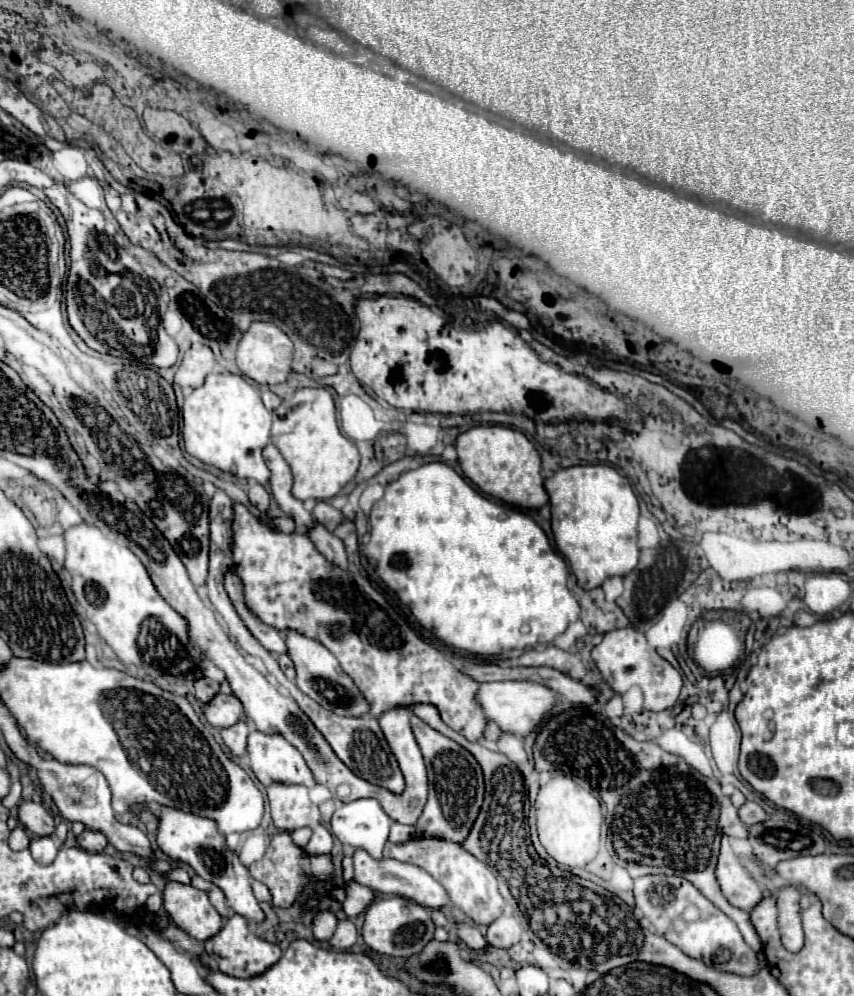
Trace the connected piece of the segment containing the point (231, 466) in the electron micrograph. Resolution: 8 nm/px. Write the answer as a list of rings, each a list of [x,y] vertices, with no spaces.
[[[218,373],[218,375],[208,375],[204,385],[194,389],[186,399],[182,407],[182,417],[184,417],[184,449],[192,457],[204,461],[206,465],[218,467],[226,473],[232,473],[242,479],[252,479],[260,483],[262,487],[270,489],[270,469],[266,467],[262,459],[262,449],[270,441],[270,425],[272,425],[272,413],[264,407],[260,399],[260,389],[250,385],[242,375],[232,375],[232,373]]]

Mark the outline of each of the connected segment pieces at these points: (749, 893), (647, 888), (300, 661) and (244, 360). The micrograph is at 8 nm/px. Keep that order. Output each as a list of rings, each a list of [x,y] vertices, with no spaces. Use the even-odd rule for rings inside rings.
[[[722,835],[722,847],[718,855],[716,877],[722,887],[722,893],[734,907],[752,911],[758,901],[762,901],[764,891],[758,887],[754,877],[742,867],[738,855],[730,847],[730,837]]]
[[[644,875],[634,883],[634,897],[644,917],[652,921],[656,933],[674,943],[686,955],[700,959],[718,971],[728,971],[742,977],[756,975],[762,969],[758,955],[744,943],[736,923],[712,901],[708,901],[688,879],[674,875]]]
[[[286,629],[284,641],[286,641],[286,647],[288,647],[288,655],[290,655],[290,659],[294,661],[294,667],[296,667],[298,689],[302,689],[316,703],[320,703],[328,711],[334,711],[336,715],[354,715],[354,717],[366,715],[366,701],[362,699],[358,687],[354,687],[352,679],[342,671],[336,657],[320,641],[310,639],[310,637],[298,633],[296,629]]]
[[[252,323],[238,345],[236,363],[238,363],[240,373],[254,379],[256,383],[278,385],[278,383],[284,383],[286,377],[290,375],[292,355],[294,355],[294,345],[290,343],[290,339],[284,331],[278,331],[278,327],[274,327],[274,323]]]

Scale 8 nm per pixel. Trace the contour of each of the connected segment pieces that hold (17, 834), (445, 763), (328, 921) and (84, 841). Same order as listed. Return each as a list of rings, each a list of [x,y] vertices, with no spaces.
[[[16,827],[16,829],[10,833],[10,839],[8,839],[8,843],[10,843],[10,849],[14,849],[14,851],[20,851],[20,849],[26,849],[26,847],[28,847],[28,843],[30,843],[30,837],[26,835],[26,831],[24,831],[22,827]]]
[[[412,715],[410,719],[416,743],[424,755],[426,769],[428,769],[428,781],[430,781],[430,791],[428,791],[428,803],[416,823],[416,833],[426,835],[426,837],[438,837],[438,839],[450,839],[454,843],[460,843],[468,831],[470,823],[474,823],[482,799],[484,799],[484,777],[478,761],[468,755],[464,747],[454,743],[452,739],[444,737],[430,725],[426,725],[422,719]]]
[[[328,909],[316,911],[314,921],[312,921],[314,937],[318,941],[328,941],[334,935],[334,931],[336,931],[336,923],[338,923],[338,919],[336,919],[336,915],[332,911],[328,911]]]
[[[86,829],[86,831],[78,837],[78,843],[80,843],[80,847],[86,849],[86,851],[100,853],[100,851],[106,849],[108,839],[106,839],[106,835],[100,833],[100,831],[90,831],[90,829]]]

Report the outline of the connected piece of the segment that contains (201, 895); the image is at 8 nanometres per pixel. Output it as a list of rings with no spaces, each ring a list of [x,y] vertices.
[[[176,881],[166,883],[164,909],[182,931],[202,943],[214,937],[226,923],[204,891]]]

